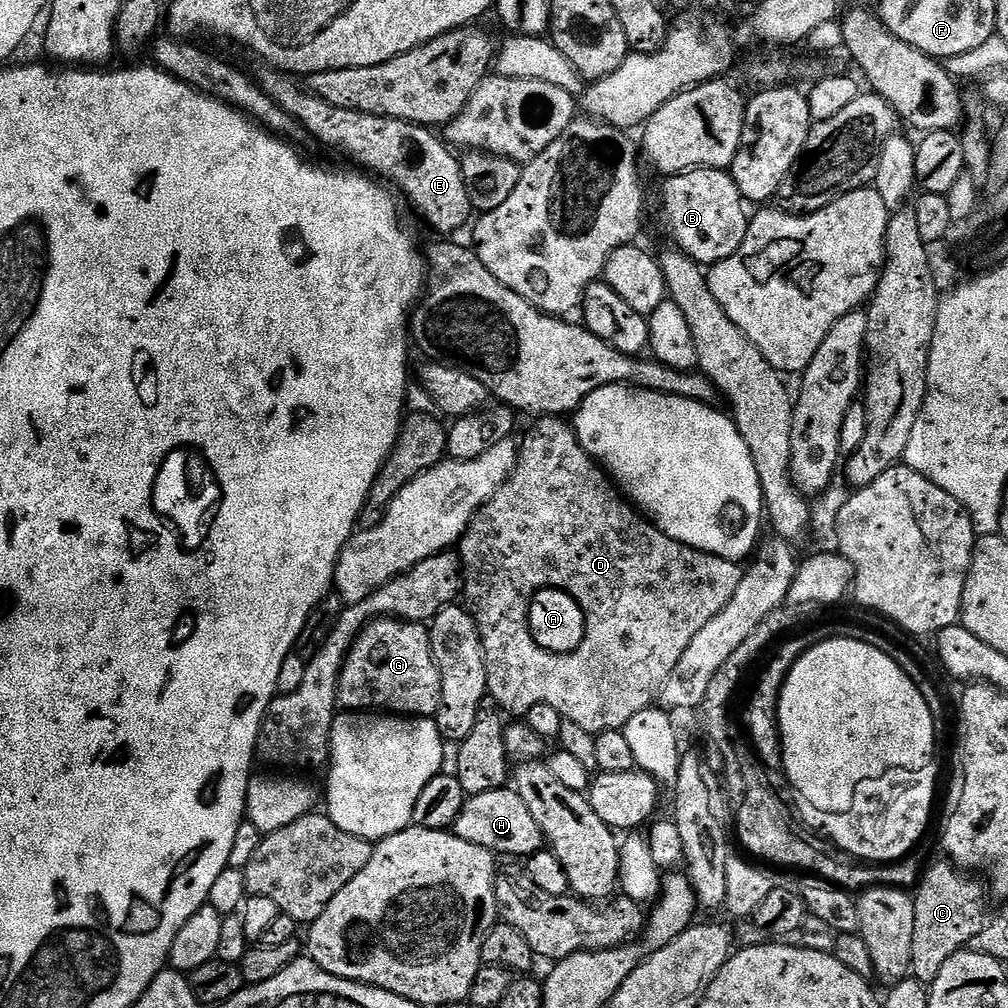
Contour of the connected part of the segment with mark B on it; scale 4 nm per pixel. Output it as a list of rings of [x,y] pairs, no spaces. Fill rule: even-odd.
[[[693,168],[690,172],[667,177],[663,183],[664,220],[679,251],[705,266],[717,264],[736,253],[746,238],[750,212],[731,174],[719,168]]]

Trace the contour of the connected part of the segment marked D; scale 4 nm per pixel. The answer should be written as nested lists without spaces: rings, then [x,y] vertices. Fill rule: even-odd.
[[[545,416],[539,421],[533,436],[528,436],[518,448],[518,459],[512,477],[500,487],[484,504],[472,519],[472,524],[464,531],[464,536],[458,545],[458,559],[462,565],[462,596],[466,607],[476,620],[480,631],[480,641],[484,647],[486,662],[486,678],[488,679],[488,696],[500,705],[509,717],[524,718],[534,706],[554,706],[558,714],[565,720],[574,722],[574,726],[582,726],[582,730],[593,734],[601,732],[619,732],[624,729],[634,714],[639,714],[657,703],[660,691],[666,686],[670,674],[674,674],[674,666],[678,666],[678,658],[686,654],[686,646],[694,642],[698,630],[722,610],[740,585],[742,568],[735,560],[718,558],[709,552],[686,546],[674,538],[670,538],[662,530],[658,530],[651,520],[645,518],[625,497],[621,489],[610,479],[587,450],[580,445],[576,437],[576,429],[567,419],[558,416]],[[543,588],[560,588],[569,592],[582,606],[586,614],[586,638],[582,638],[582,646],[573,652],[551,652],[542,650],[528,629],[528,607],[536,592]]]

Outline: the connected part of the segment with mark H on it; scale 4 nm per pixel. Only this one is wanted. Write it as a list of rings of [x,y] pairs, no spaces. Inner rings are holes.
[[[508,786],[467,797],[462,814],[456,819],[454,831],[458,838],[462,838],[462,842],[474,842],[474,846],[482,846],[501,857],[527,858],[541,851],[546,844],[544,831],[538,822],[534,822],[534,814],[526,810],[526,802],[522,802],[520,795]]]

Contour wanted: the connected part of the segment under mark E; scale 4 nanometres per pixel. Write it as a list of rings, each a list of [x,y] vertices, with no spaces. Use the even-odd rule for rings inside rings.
[[[260,66],[260,69],[254,72],[254,79],[260,89],[266,94],[270,94],[270,98],[274,98],[274,102],[283,112],[293,116],[304,127],[304,131],[309,137],[317,136],[322,143],[329,144],[330,147],[337,148],[340,152],[345,152],[356,163],[353,165],[363,166],[369,173],[379,177],[381,181],[387,182],[389,185],[391,185],[390,183],[397,184],[404,191],[405,198],[416,207],[417,214],[434,231],[456,232],[459,228],[466,227],[465,229],[467,229],[469,227],[474,216],[474,209],[463,178],[461,157],[441,137],[440,141],[432,133],[435,131],[431,127],[411,124],[398,118],[371,116],[354,110],[342,110],[342,106],[330,106],[330,102],[322,102],[322,98],[318,98],[313,92],[308,91],[295,75],[271,66]]]

